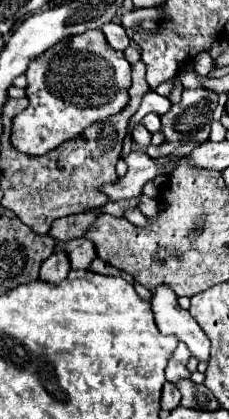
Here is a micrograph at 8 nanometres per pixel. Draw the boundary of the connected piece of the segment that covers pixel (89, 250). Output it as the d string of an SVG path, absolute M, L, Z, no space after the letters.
M85 237L73 241L61 241L57 243L57 249L65 249L69 253L71 269L89 269L91 261L97 257L95 245Z

